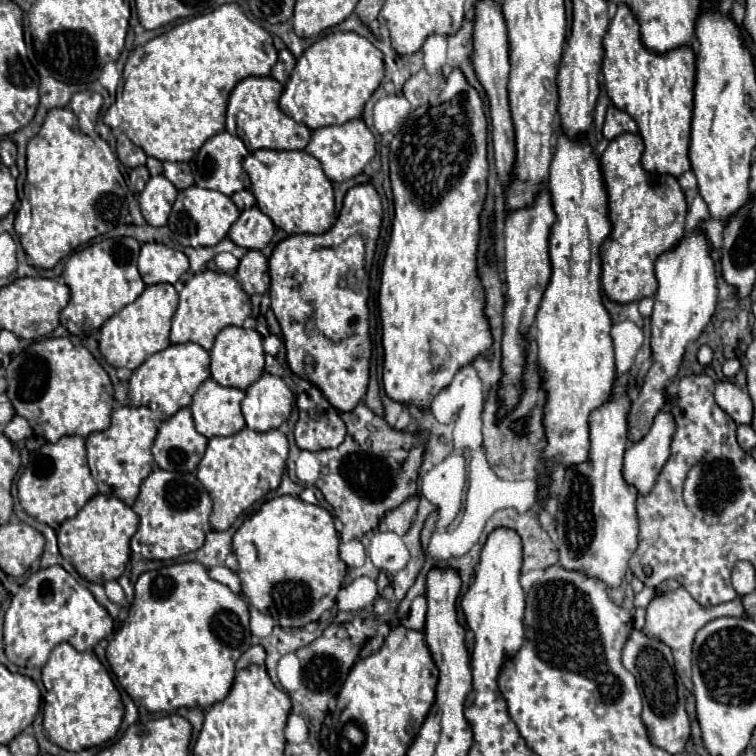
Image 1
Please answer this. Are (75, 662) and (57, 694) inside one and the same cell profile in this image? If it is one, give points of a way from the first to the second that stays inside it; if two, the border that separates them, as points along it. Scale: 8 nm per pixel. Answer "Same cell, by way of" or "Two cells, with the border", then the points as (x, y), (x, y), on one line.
Same cell, by way of (69, 671), (77, 682), (65, 699)

